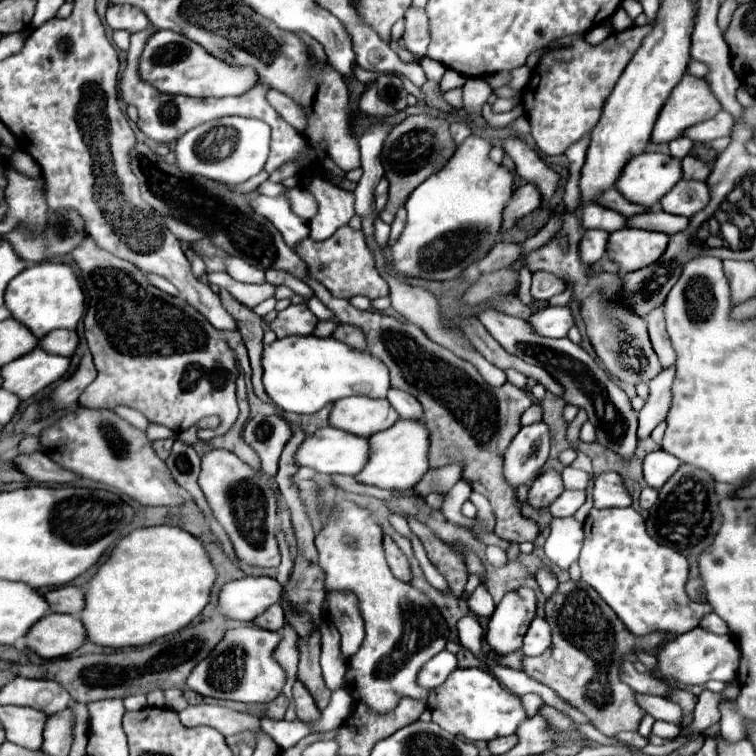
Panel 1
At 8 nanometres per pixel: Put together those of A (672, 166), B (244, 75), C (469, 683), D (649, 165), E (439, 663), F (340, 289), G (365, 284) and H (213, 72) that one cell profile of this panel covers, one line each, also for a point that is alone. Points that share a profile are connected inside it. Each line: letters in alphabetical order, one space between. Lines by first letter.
A D
B H
C
E
F G

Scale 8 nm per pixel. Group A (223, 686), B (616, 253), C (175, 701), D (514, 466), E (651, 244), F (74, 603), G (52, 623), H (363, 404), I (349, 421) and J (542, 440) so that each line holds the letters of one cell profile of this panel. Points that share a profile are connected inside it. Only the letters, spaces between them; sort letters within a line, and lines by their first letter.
A
B E
C
D J
F
G
H I

